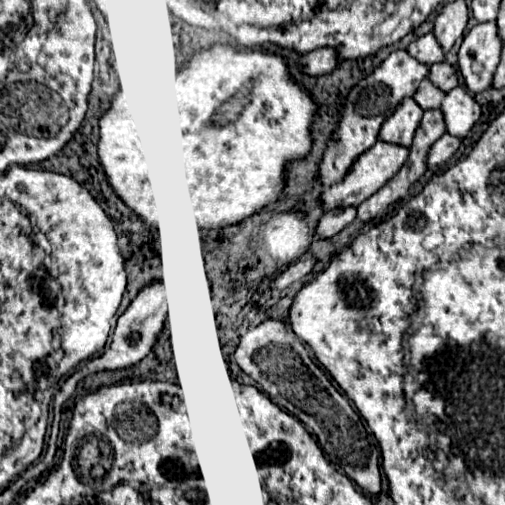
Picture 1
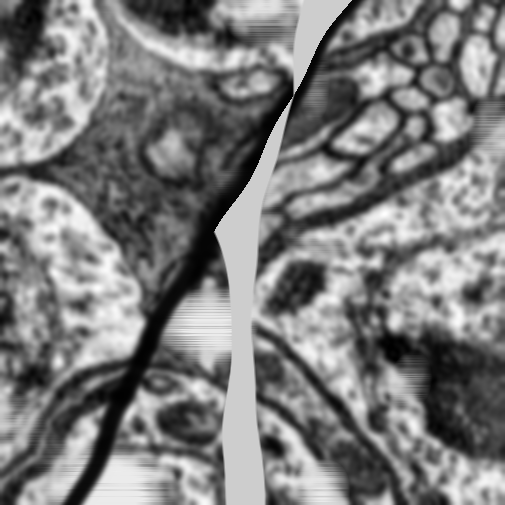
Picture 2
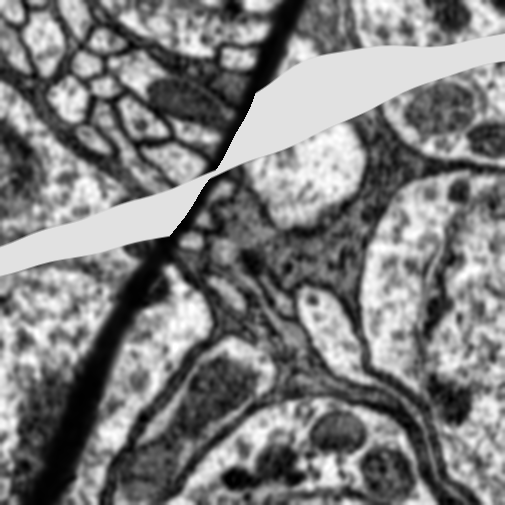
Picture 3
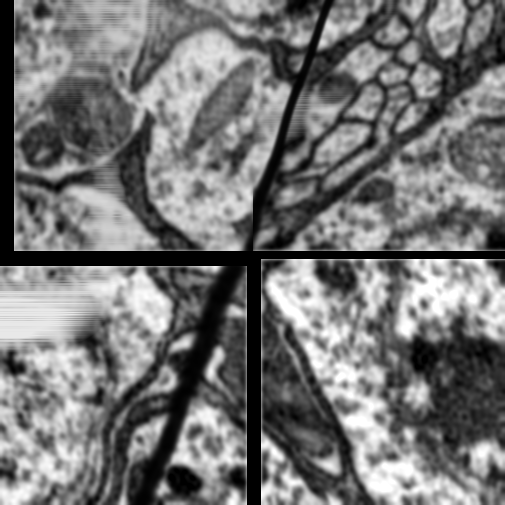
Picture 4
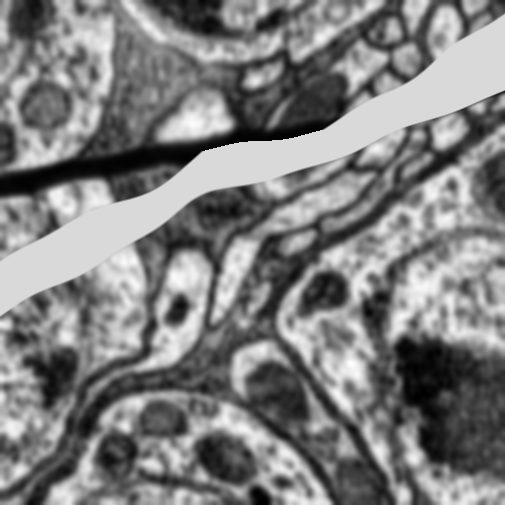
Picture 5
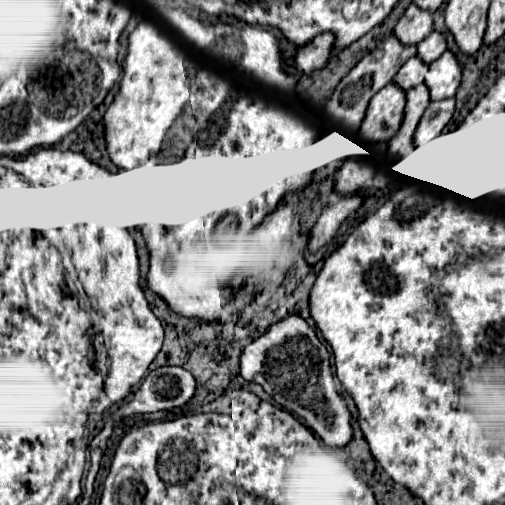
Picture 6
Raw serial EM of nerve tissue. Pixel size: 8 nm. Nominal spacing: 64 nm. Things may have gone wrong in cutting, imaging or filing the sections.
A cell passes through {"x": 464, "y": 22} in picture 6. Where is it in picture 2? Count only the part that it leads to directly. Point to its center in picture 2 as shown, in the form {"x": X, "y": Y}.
{"x": 479, "y": 59}

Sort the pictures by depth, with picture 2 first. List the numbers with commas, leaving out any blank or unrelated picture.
2, 5, 3, 1, 4, 6

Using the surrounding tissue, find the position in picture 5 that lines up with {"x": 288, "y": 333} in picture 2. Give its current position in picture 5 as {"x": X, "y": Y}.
{"x": 302, "y": 350}

